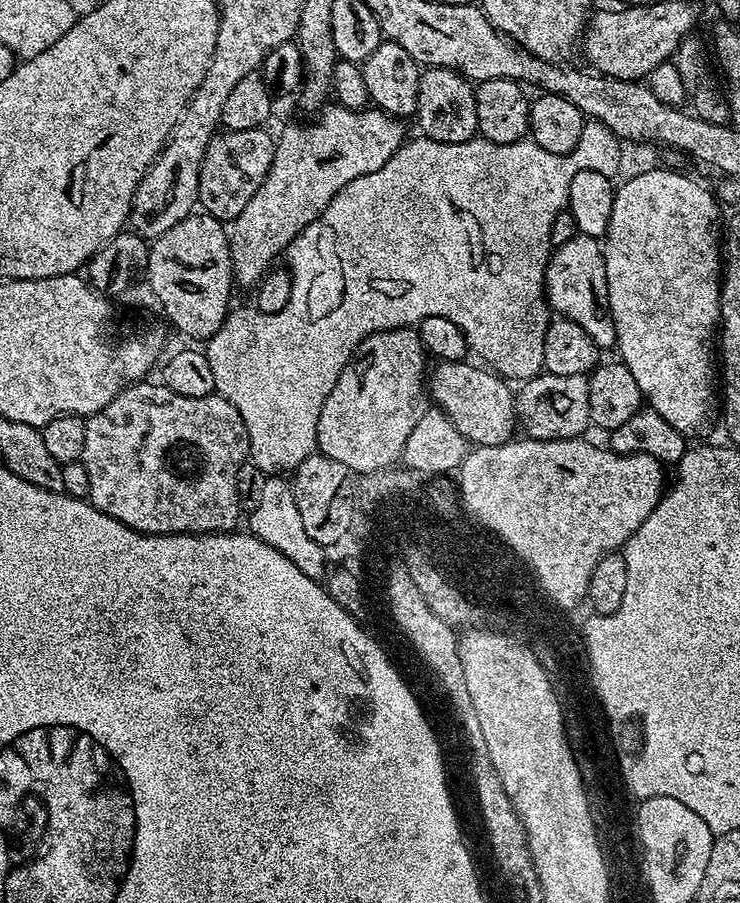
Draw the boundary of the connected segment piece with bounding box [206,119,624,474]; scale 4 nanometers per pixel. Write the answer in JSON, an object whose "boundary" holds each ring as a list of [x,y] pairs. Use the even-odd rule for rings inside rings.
{"boundary":[[[589,119],[582,130],[582,138],[578,138],[578,146],[574,146],[574,150],[570,150],[567,156],[550,154],[550,150],[542,150],[542,146],[538,146],[531,138],[509,144],[495,144],[483,138],[473,138],[457,144],[419,139],[409,139],[404,143],[390,158],[390,162],[382,166],[382,170],[374,170],[374,174],[362,174],[354,178],[354,182],[342,186],[342,190],[334,194],[326,210],[322,210],[320,217],[310,222],[289,242],[286,268],[291,273],[292,289],[289,304],[284,310],[280,313],[252,310],[248,320],[243,320],[236,310],[229,311],[220,329],[206,342],[206,355],[210,370],[214,373],[216,392],[225,396],[236,407],[238,414],[242,414],[242,422],[248,435],[250,462],[265,474],[291,474],[306,457],[317,451],[316,427],[322,414],[322,406],[330,390],[334,390],[334,382],[338,382],[338,374],[342,374],[353,350],[375,332],[416,326],[422,318],[441,316],[450,318],[450,322],[454,322],[454,326],[458,326],[458,330],[466,334],[469,349],[475,355],[477,352],[481,356],[479,359],[497,376],[502,376],[509,382],[529,380],[531,376],[540,375],[544,367],[542,346],[550,323],[550,309],[544,294],[544,275],[548,257],[554,251],[554,245],[550,242],[550,226],[554,226],[554,218],[558,218],[558,214],[567,209],[570,181],[574,174],[578,174],[578,170],[598,170],[609,174],[615,174],[619,170],[620,163],[624,160],[620,137],[615,136],[602,121]]]}

